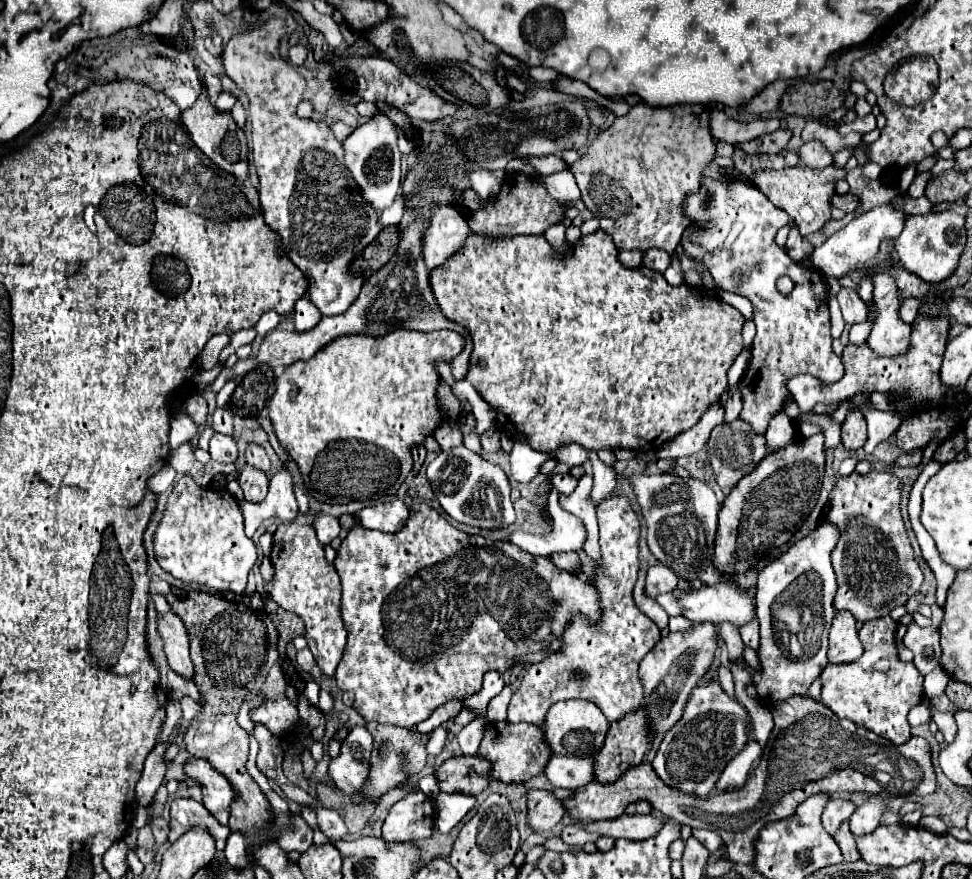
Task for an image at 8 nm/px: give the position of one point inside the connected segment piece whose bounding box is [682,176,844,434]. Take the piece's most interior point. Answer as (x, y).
(732, 228)

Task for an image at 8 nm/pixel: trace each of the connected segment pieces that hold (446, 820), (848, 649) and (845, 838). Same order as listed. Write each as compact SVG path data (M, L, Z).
M440 792L436 796L436 820L434 820L434 828L440 834L448 834L466 816L466 812L474 806L474 802L476 802L474 796Z
M846 610L836 612L832 628L830 628L828 660L834 664L852 662L860 658L860 652L862 652L862 642L858 640L856 618Z
M842 822L842 826L836 830L834 840L840 846L842 856L844 856L846 862L856 862L860 858L860 854L856 852L856 840L854 840L850 828L848 828L848 822Z

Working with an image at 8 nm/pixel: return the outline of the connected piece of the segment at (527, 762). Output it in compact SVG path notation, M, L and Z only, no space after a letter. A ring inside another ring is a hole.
M488 722L484 738L478 748L478 756L490 762L490 776L502 782L528 782L544 770L548 764L550 748L544 740L544 732L534 724L510 724L510 722Z

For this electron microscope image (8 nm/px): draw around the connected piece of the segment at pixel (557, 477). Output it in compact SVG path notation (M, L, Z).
M554 474L551 477L551 482L552 486L562 494L572 494L576 484L578 484L578 480L570 474Z

